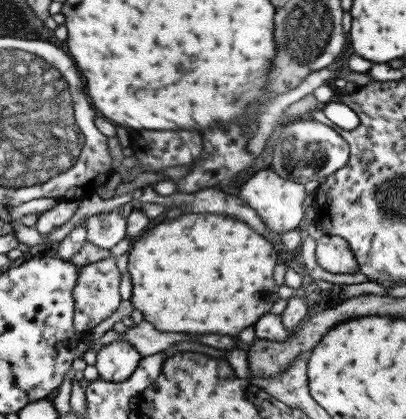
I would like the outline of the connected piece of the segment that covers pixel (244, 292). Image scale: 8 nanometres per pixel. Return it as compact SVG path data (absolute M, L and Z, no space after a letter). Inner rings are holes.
M212 213L180 215L144 231L144 235L130 246L127 272L132 279L132 291L129 300L132 308L142 313L144 321L154 325L158 331L216 333L232 337L244 327L252 326L279 300L272 279L272 270L279 256L275 244L240 221Z

